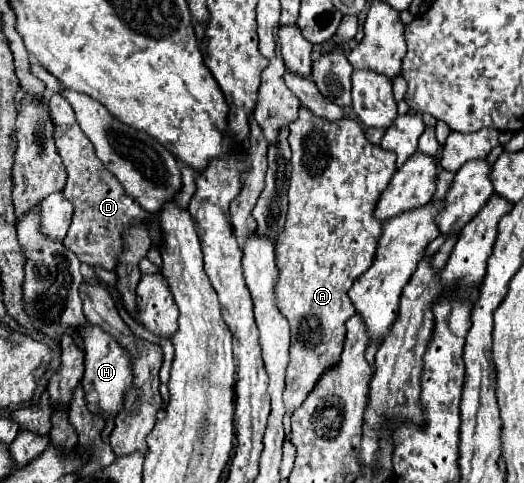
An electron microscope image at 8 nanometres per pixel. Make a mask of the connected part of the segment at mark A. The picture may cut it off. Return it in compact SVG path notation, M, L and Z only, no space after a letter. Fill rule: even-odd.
M300 107L298 119L288 127L288 143L292 149L292 175L288 189L288 215L286 225L276 237L276 267L280 271L274 293L280 313L290 323L290 365L286 371L284 407L294 413L296 407L316 387L320 377L340 363L340 351L346 337L346 321L356 313L348 297L352 283L372 265L376 239L380 239L380 223L372 211L380 193L388 187L396 173L396 155L382 147L372 147L364 139L364 131L354 119L340 119L336 123L312 115Z

